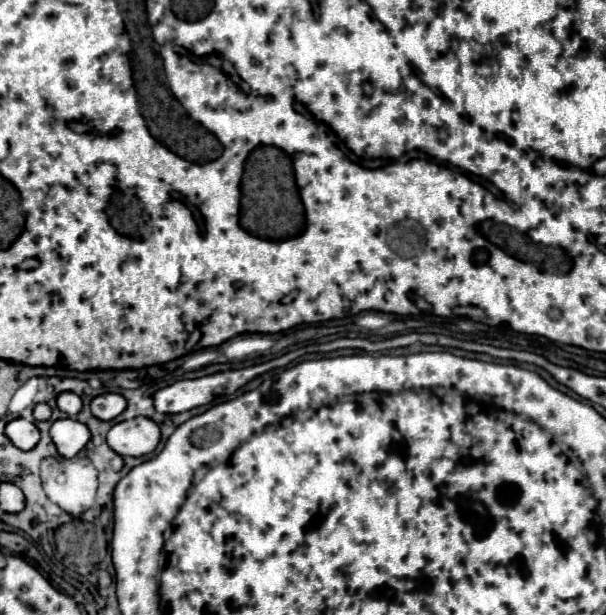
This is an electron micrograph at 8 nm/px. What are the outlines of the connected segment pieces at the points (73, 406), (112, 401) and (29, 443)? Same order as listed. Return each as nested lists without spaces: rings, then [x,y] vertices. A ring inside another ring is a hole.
[[[64,391],[58,395],[58,409],[68,413],[70,417],[76,417],[82,409],[82,399],[72,391]]]
[[[104,393],[104,395],[98,395],[92,399],[90,409],[92,409],[94,417],[110,421],[110,419],[118,417],[126,409],[126,405],[128,403],[120,393]]]
[[[14,419],[6,425],[6,435],[8,439],[22,451],[28,451],[32,447],[36,447],[36,443],[40,441],[40,431],[32,421],[26,419]]]

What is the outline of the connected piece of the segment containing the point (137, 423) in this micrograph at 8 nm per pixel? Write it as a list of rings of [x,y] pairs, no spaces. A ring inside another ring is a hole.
[[[134,417],[116,423],[108,431],[108,445],[122,457],[142,457],[152,453],[160,443],[160,427],[148,417]]]

